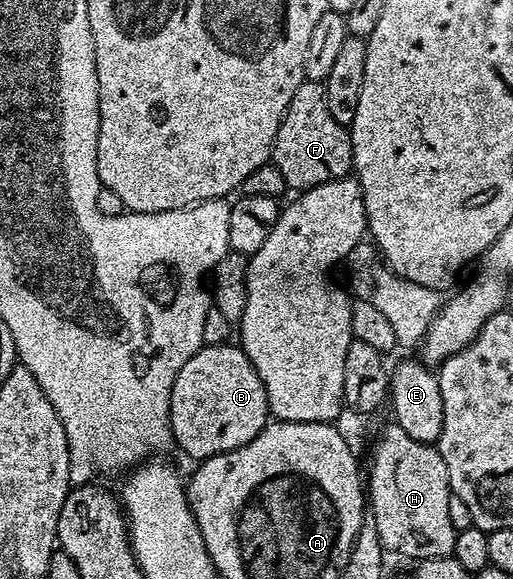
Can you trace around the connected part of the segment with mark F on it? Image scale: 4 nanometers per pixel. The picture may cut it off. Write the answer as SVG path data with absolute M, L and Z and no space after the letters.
M307 81L296 89L274 138L272 161L276 169L284 173L287 188L294 190L295 187L298 193L333 179L345 179L351 174L354 158L350 133L336 121L336 117L332 117L332 113L328 113L325 82Z

